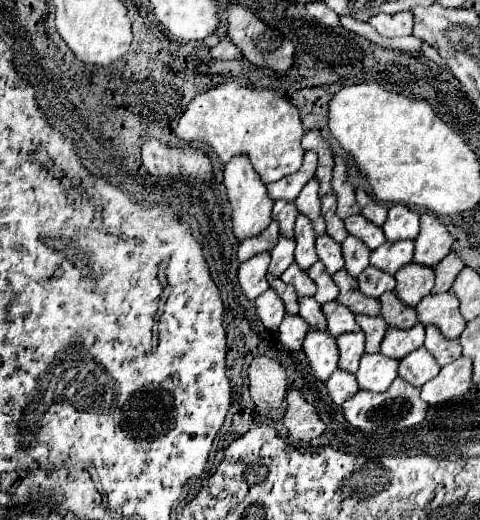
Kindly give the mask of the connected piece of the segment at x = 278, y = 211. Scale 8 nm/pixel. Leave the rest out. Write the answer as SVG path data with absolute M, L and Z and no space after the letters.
M277 201L275 207L273 207L273 219L279 221L281 225L281 235L293 239L293 225L295 225L295 219L297 219L297 207L295 203L289 203L289 201Z

